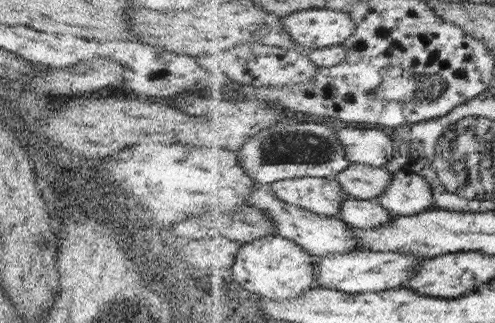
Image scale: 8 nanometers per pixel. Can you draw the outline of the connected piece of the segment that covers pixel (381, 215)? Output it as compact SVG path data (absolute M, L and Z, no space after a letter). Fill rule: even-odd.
M348 198L338 218L352 227L371 229L387 224L395 218L393 213L378 200Z

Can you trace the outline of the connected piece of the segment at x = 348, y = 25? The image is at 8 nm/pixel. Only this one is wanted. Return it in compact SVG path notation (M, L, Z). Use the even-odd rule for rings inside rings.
M309 9L281 18L284 30L304 48L342 45L356 33L358 24L346 11Z

